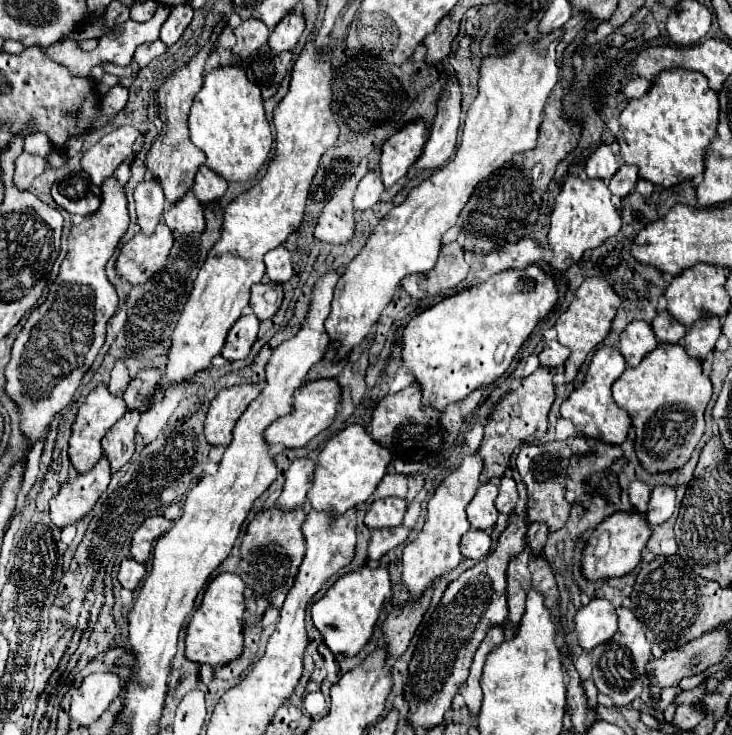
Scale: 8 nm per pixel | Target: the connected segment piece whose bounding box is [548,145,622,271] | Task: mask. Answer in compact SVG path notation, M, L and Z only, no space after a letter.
M600 145L586 163L586 175L590 179L580 177L568 177L560 189L560 193L554 199L554 211L550 217L550 233L548 243L554 247L554 257L548 261L552 269L566 271L572 263L576 263L586 251L600 247L608 237L616 235L620 231L622 219L612 205L610 189L604 181L608 181L618 171L616 157L612 155L608 145Z

